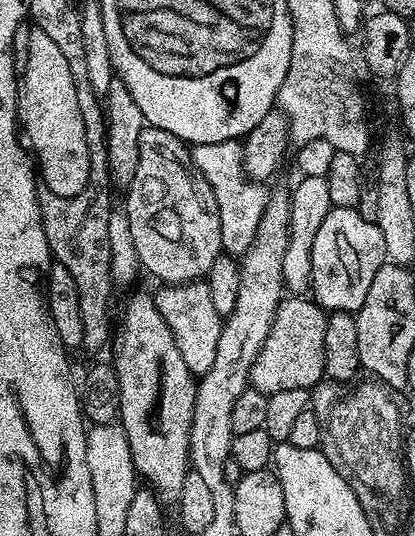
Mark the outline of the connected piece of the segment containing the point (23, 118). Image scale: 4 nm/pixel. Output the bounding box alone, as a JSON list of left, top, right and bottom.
[16,26,90,197]

